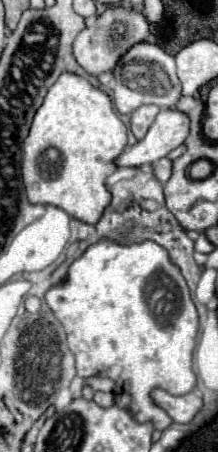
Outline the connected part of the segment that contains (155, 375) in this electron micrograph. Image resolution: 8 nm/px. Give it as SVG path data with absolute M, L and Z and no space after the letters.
M100 240L96 244L92 244L78 260L72 262L70 270L68 270L68 282L64 284L58 284L54 286L52 290L46 292L46 304L50 306L50 310L54 312L54 316L62 322L64 330L66 330L66 336L68 336L68 348L70 352L74 352L76 356L76 372L90 372L90 374L100 374L100 376L106 376L110 380L114 380L116 388L114 392L116 394L130 394L130 414L136 422L150 422L156 430L166 430L168 426L172 426L172 418L166 414L166 410L162 410L160 406L154 406L154 398L150 398L152 390L160 388L160 390L166 390L168 394L188 394L190 390L194 390L196 386L196 374L192 370L192 354L194 354L194 344L196 344L196 334L198 334L198 312L196 312L196 306L190 298L190 290L180 274L180 270L170 262L168 258L168 252L158 246L156 242L142 242L142 244L130 244L130 246L124 246L124 244L116 244L116 242L110 242L110 240Z

